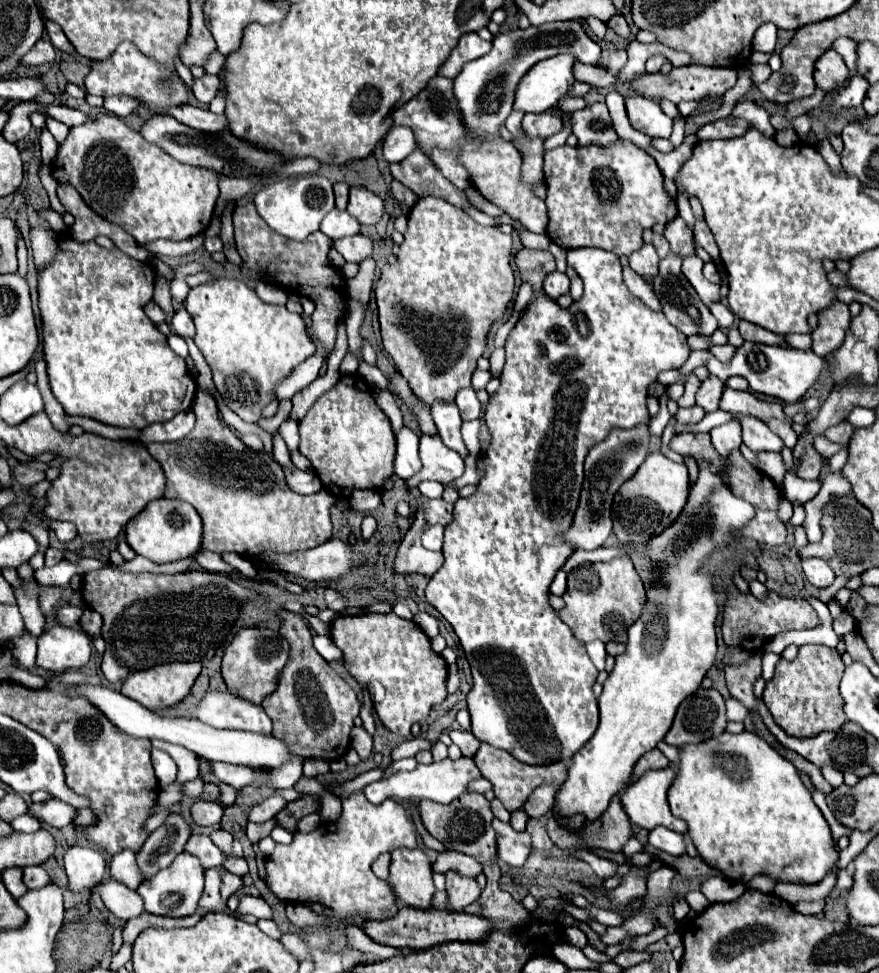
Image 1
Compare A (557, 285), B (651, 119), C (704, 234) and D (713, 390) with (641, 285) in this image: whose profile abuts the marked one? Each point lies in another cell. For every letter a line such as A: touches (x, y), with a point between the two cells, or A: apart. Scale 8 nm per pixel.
A: apart
B: apart
C: apart
D: apart

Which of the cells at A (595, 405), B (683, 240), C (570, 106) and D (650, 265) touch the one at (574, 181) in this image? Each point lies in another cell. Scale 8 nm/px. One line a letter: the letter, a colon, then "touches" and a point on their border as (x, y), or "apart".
A: touches (595, 247)
B: touches (672, 219)
C: apart
D: touches (636, 249)

